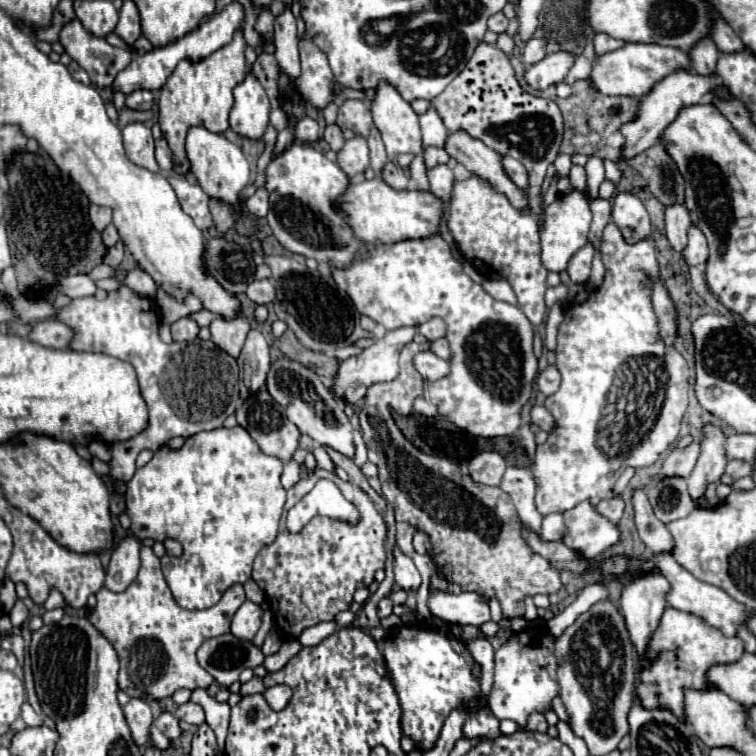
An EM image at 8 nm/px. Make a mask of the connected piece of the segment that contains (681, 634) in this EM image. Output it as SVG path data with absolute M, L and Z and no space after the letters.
M666 608L646 654L650 658L650 668L640 672L638 696L642 704L646 704L646 708L654 708L654 704L662 704L662 708L670 708L676 716L682 716L684 714L682 690L686 686L700 690L712 688L712 684L708 684L706 680L708 666L714 662L734 662L742 654L744 654L744 646L740 638L736 636L728 638L696 616L678 612L674 608Z

